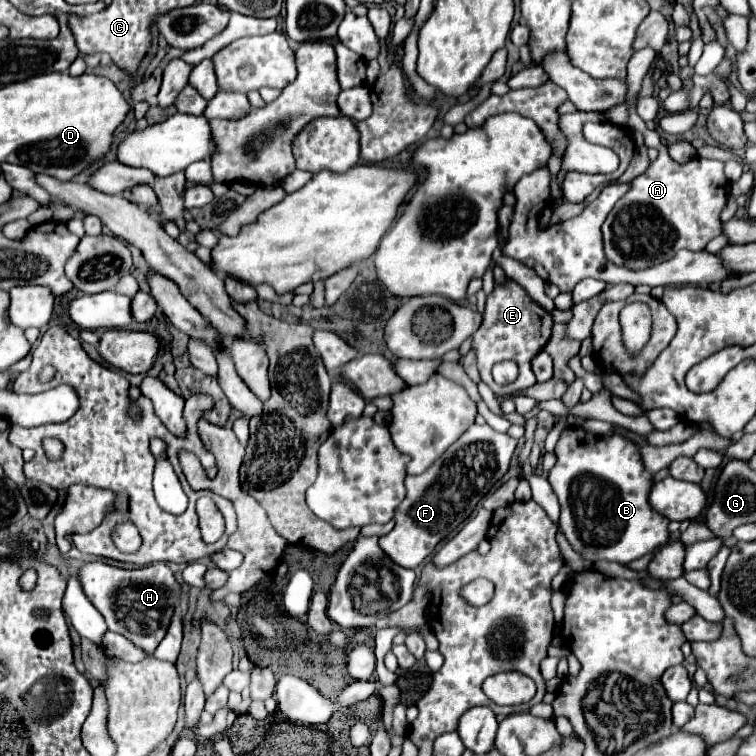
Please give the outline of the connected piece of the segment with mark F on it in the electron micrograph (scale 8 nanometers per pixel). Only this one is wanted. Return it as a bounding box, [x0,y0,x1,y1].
[379,424,515,568]

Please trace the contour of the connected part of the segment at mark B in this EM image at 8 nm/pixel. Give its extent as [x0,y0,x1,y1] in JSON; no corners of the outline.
[549,426,671,564]

